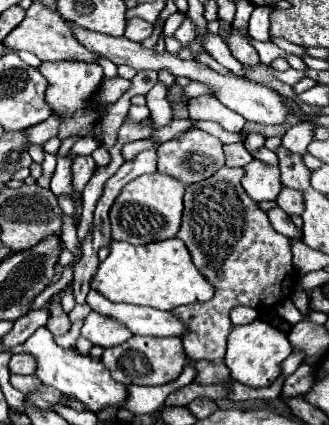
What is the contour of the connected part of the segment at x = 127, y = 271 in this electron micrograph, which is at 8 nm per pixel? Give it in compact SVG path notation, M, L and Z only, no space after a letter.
M168 238L138 248L124 242L112 244L108 258L98 266L92 288L112 302L152 306L158 310L174 310L184 304L206 302L214 296L214 286L198 272L188 250L184 248L184 242L178 238Z

